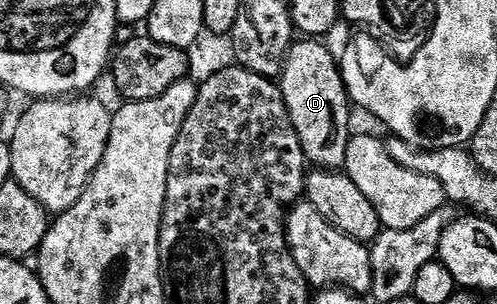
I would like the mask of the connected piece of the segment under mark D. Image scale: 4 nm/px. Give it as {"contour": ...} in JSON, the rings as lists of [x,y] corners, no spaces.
{"contour":[[[297,40],[281,64],[279,85],[291,124],[305,153],[306,163],[319,170],[340,171],[347,160],[351,98],[338,59],[321,40]]]}

